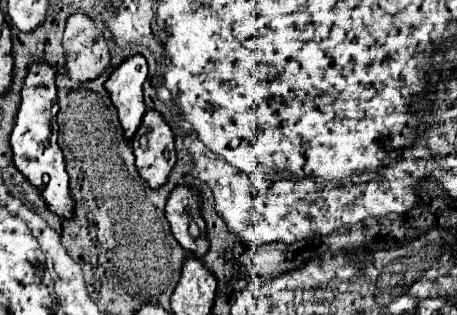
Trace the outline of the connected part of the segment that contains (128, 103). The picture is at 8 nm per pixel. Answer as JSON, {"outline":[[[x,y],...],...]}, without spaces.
{"outline":[[[134,54],[120,62],[104,84],[106,92],[110,94],[118,110],[118,120],[124,128],[126,138],[132,138],[146,110],[142,102],[142,84],[146,76],[148,76],[146,58],[142,54]]]}

